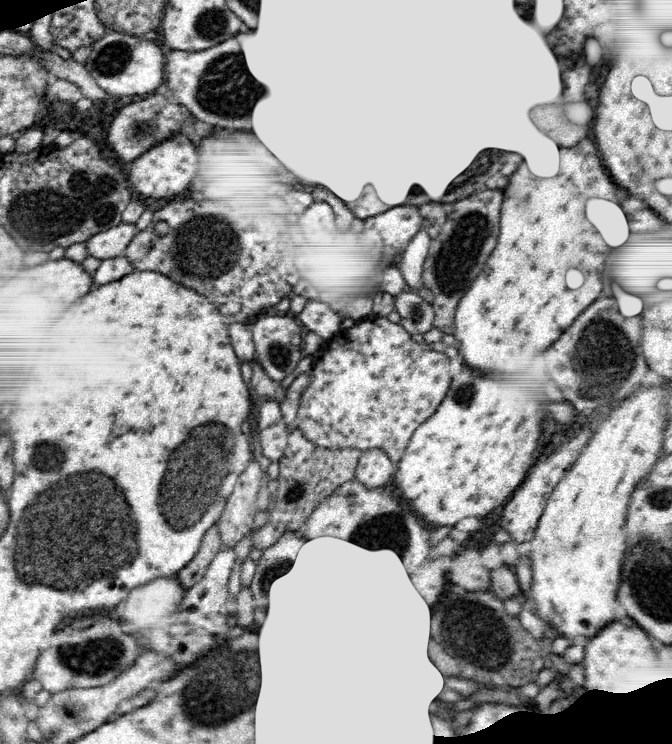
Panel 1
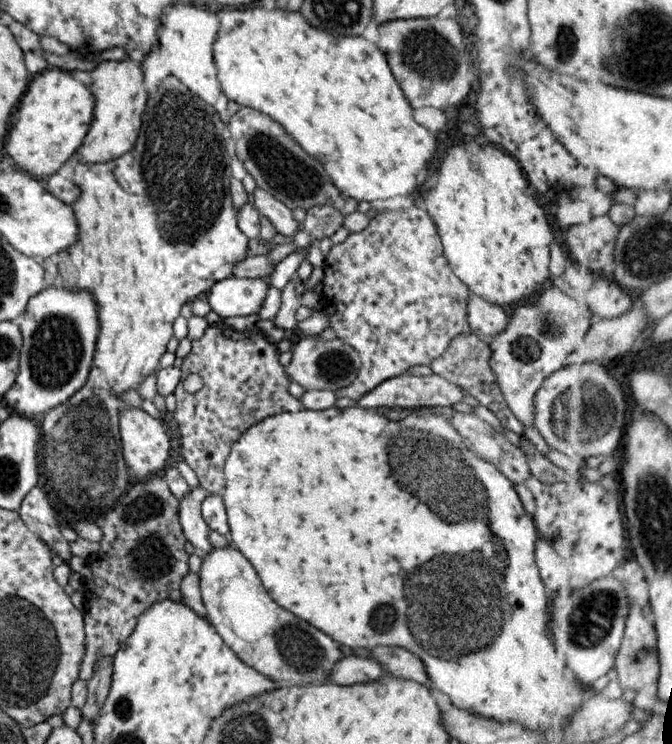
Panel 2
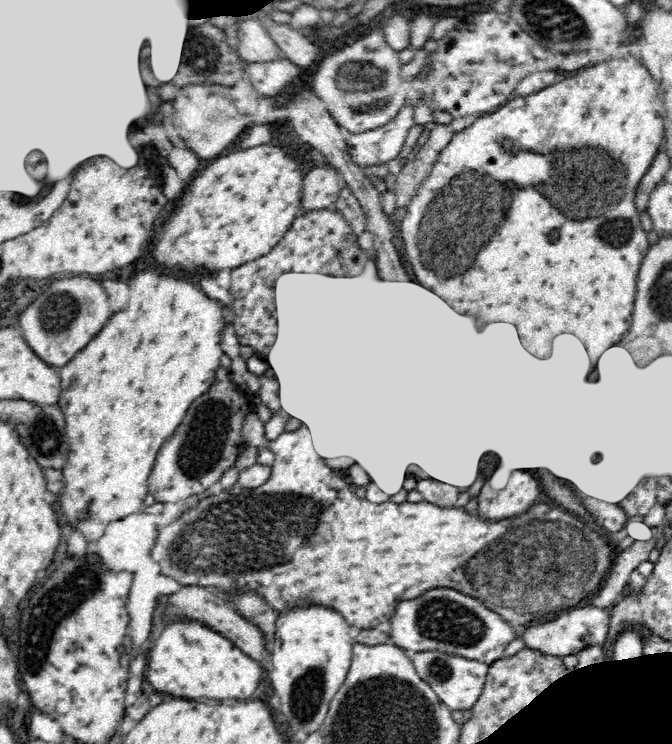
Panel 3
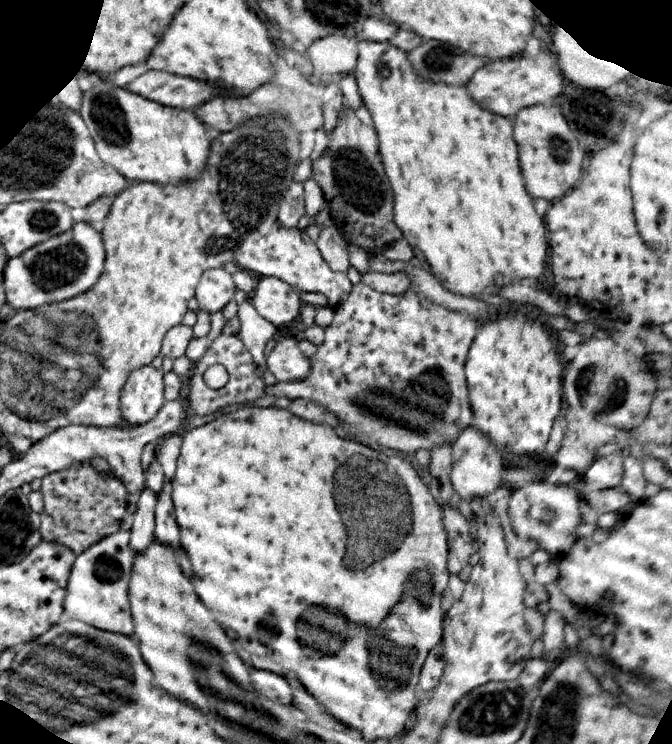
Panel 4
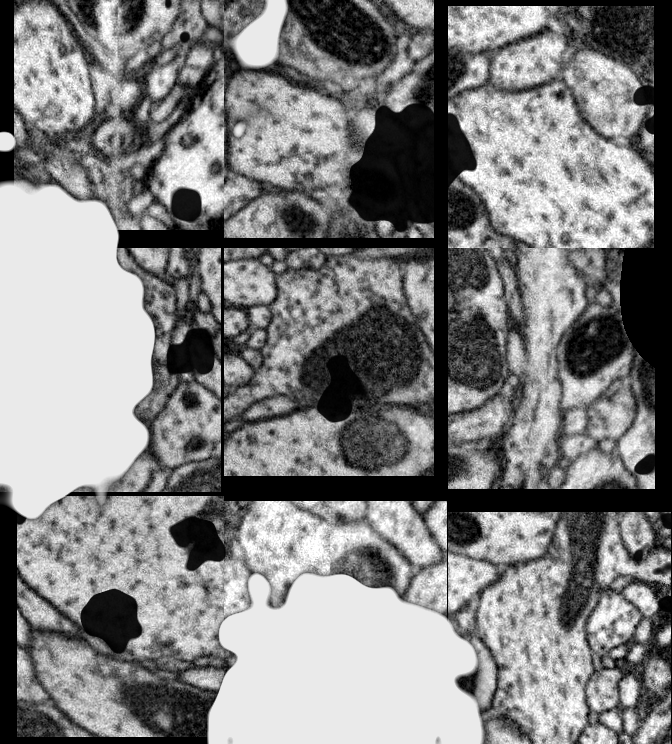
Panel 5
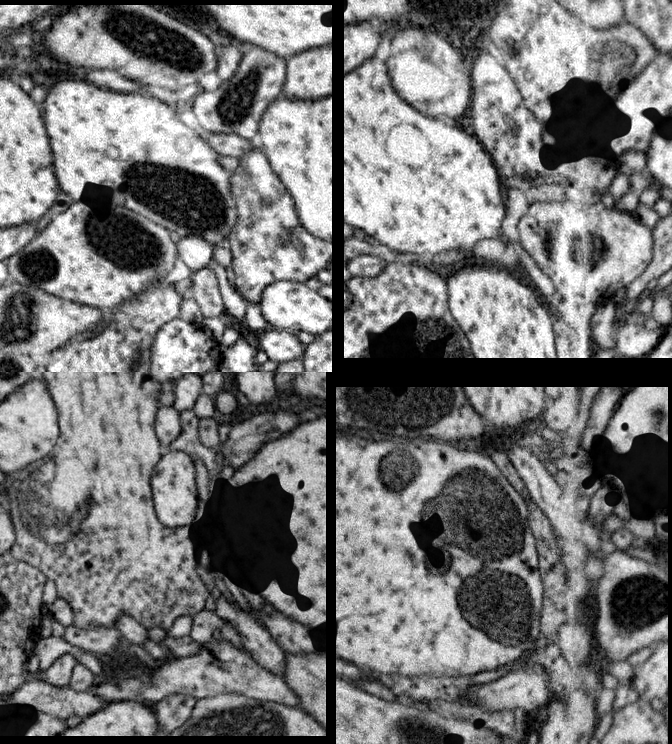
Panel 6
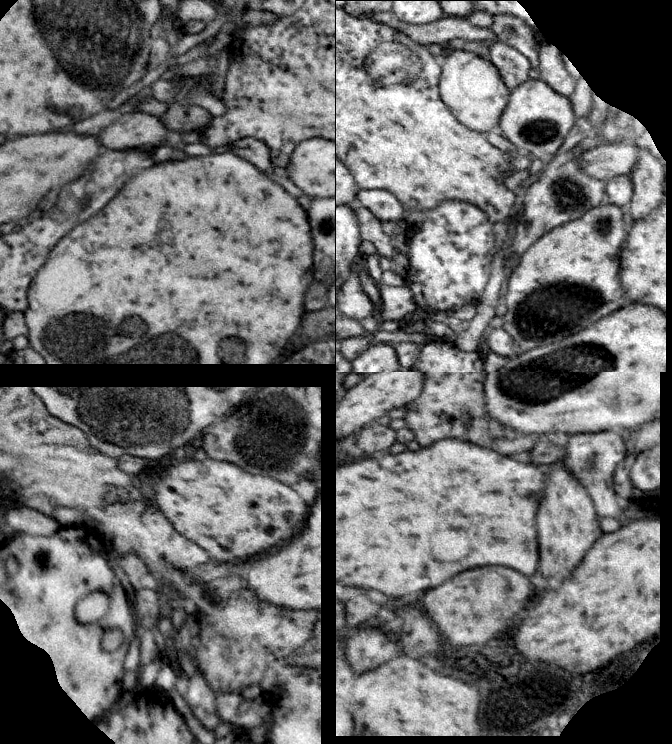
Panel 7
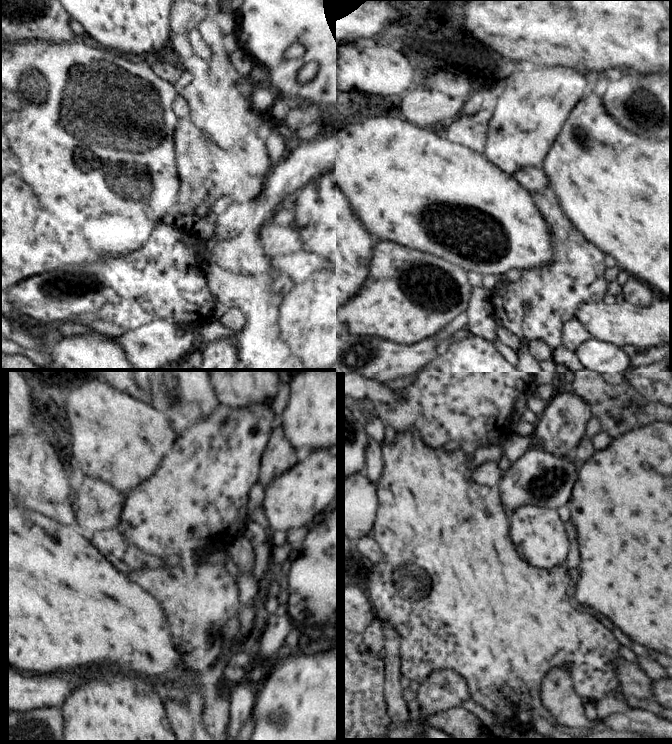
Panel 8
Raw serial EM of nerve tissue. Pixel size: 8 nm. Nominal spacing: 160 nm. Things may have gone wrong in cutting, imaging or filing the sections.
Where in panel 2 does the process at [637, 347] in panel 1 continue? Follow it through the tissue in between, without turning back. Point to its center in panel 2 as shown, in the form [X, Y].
[426, 55]

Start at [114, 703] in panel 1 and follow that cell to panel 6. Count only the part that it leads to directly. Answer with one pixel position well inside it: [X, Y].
[654, 679]

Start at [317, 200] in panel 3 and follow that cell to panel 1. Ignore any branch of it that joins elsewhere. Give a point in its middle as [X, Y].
[373, 469]

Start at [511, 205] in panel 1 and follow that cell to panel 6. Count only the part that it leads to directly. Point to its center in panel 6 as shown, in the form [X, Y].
[368, 160]

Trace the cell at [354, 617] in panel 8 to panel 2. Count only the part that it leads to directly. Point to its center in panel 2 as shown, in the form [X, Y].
[11, 461]

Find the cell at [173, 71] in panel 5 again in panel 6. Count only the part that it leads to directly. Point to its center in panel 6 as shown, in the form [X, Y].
[636, 340]

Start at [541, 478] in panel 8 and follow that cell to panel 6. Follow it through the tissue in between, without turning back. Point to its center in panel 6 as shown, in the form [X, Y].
[244, 440]

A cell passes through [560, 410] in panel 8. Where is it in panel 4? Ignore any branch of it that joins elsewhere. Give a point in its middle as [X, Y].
[287, 363]

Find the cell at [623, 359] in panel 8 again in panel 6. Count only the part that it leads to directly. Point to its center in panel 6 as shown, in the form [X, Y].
[281, 347]

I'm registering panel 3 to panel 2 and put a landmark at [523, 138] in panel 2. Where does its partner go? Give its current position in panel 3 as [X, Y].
[116, 212]

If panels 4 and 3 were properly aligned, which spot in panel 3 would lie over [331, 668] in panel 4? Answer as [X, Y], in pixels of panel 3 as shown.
[606, 162]

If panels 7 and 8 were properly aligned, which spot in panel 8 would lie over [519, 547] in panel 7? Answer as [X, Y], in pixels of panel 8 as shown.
[600, 111]

